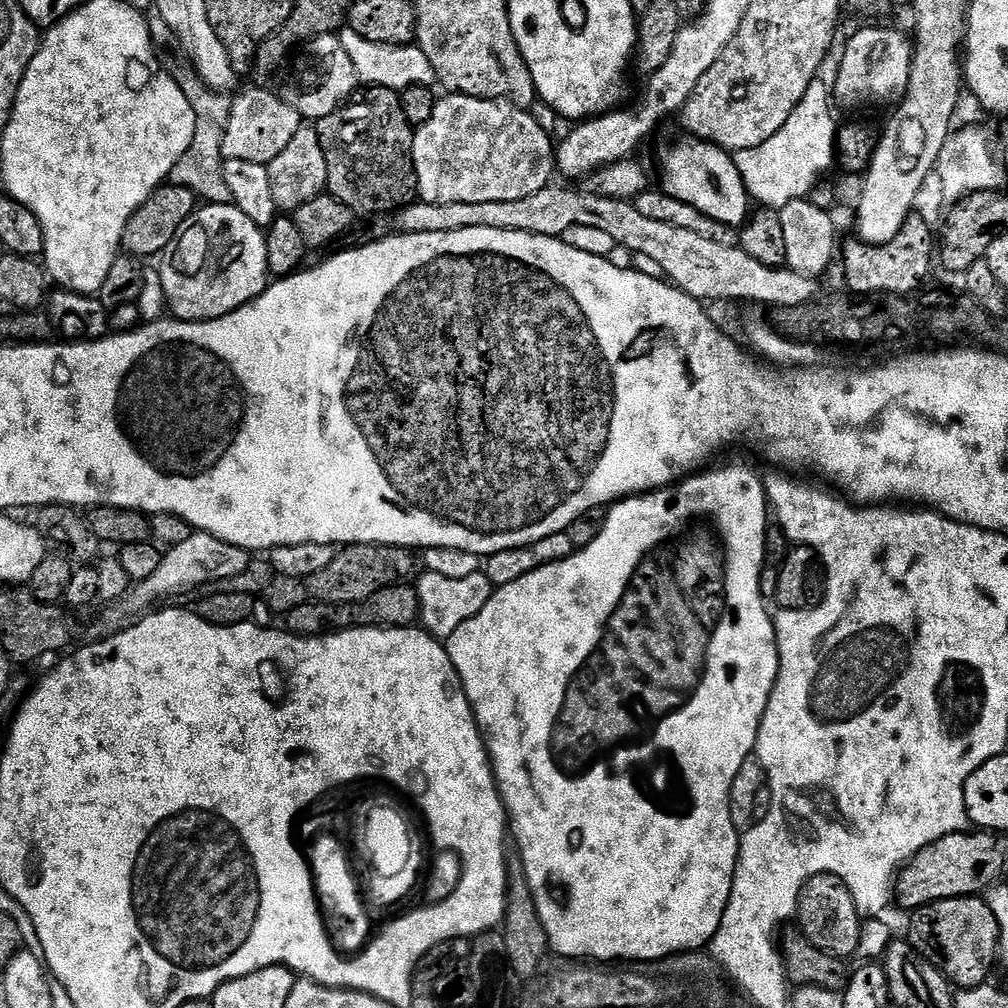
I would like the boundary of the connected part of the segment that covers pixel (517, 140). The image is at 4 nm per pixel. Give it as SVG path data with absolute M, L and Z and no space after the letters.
M448 94L445 95L445 97L445 100L444 97L437 99L436 105L434 106L434 114L430 114L430 122L419 125L419 127L415 129L412 137L412 157L414 158L414 166L416 167L416 190L419 199L423 201L423 203L449 204L450 202L518 202L518 198L530 198L530 194L538 194L538 190L549 187L551 180L548 179L551 178L552 172L554 176L554 140L551 140L551 138L548 137L547 130L544 129L543 126L531 116L533 114L531 111L514 106L509 100L483 100L477 96L462 96L459 94Z

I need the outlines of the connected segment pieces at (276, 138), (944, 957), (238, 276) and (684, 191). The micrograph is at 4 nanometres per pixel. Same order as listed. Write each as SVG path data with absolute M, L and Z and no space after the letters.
M248 88L232 100L230 118L222 138L222 154L225 160L268 165L278 158L278 154L282 154L282 150L286 150L301 126L302 118L298 110L283 95L275 96L264 88Z
M955 896L915 909L911 916L912 925L909 926L906 936L912 947L921 956L925 956L957 989L977 988L991 977L988 975L991 974L992 967L1000 956L1000 927L987 899L980 896Z
M205 203L203 206L197 207L192 216L186 218L186 222L182 222L182 226L178 230L178 234L174 234L170 246L166 246L166 250L159 257L158 267L160 269L160 277L162 278L162 290L164 291L167 311L178 320L195 320L199 322L201 320L217 320L218 318L222 318L226 314L230 314L234 310L246 306L252 300L257 300L270 283L270 273L268 271L268 263L266 262L264 232L254 222L250 222L250 218L246 218L246 214L242 214L242 210L238 210L233 203Z
M687 134L681 137L660 152L662 191L670 198L678 198L678 202L686 202L686 206L694 206L694 210L706 214L706 218L714 218L714 222L743 229L750 215L750 197L738 174L735 159L717 144Z

